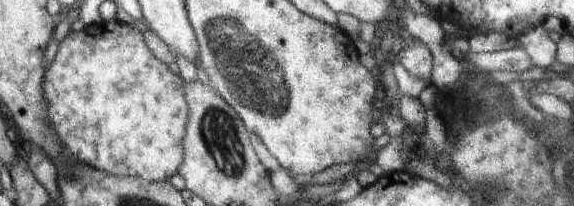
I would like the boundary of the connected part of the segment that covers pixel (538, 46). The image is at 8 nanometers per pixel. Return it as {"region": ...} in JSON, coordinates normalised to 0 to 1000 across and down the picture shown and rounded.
{"region":[[[946,121],[918,141],[902,180],[902,204],[925,277],[930,320],[960,330],[967,316],[970,218],[955,180]]]}

